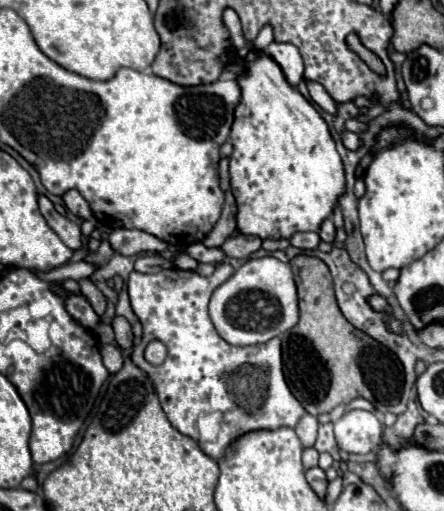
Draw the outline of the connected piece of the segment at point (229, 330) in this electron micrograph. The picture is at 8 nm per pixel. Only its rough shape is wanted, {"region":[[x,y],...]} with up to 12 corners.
{"region":[[252,258],[210,300],[216,332],[264,344],[298,322],[292,268]]}

